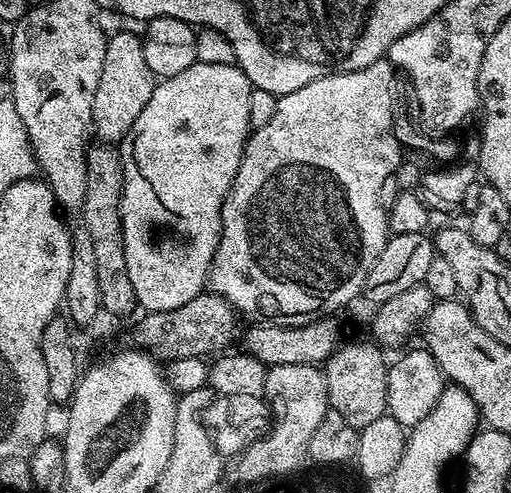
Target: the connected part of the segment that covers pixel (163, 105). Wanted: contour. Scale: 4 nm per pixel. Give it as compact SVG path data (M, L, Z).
M196 61L187 71L179 71L179 75L158 80L153 86L151 99L147 99L147 107L139 111L139 119L131 127L131 131L123 142L123 153L127 158L123 167L123 195L121 196L121 218L123 219L123 251L127 255L127 275L131 275L131 287L137 296L137 305L142 310L158 313L159 311L175 311L175 307L183 307L183 303L191 303L199 294L206 292L209 280L209 268L213 266L215 251L221 238L221 212L231 183L239 171L239 163L243 159L245 145L249 142L249 120L247 119L247 98L254 89L247 75L240 67L227 63L203 63Z

